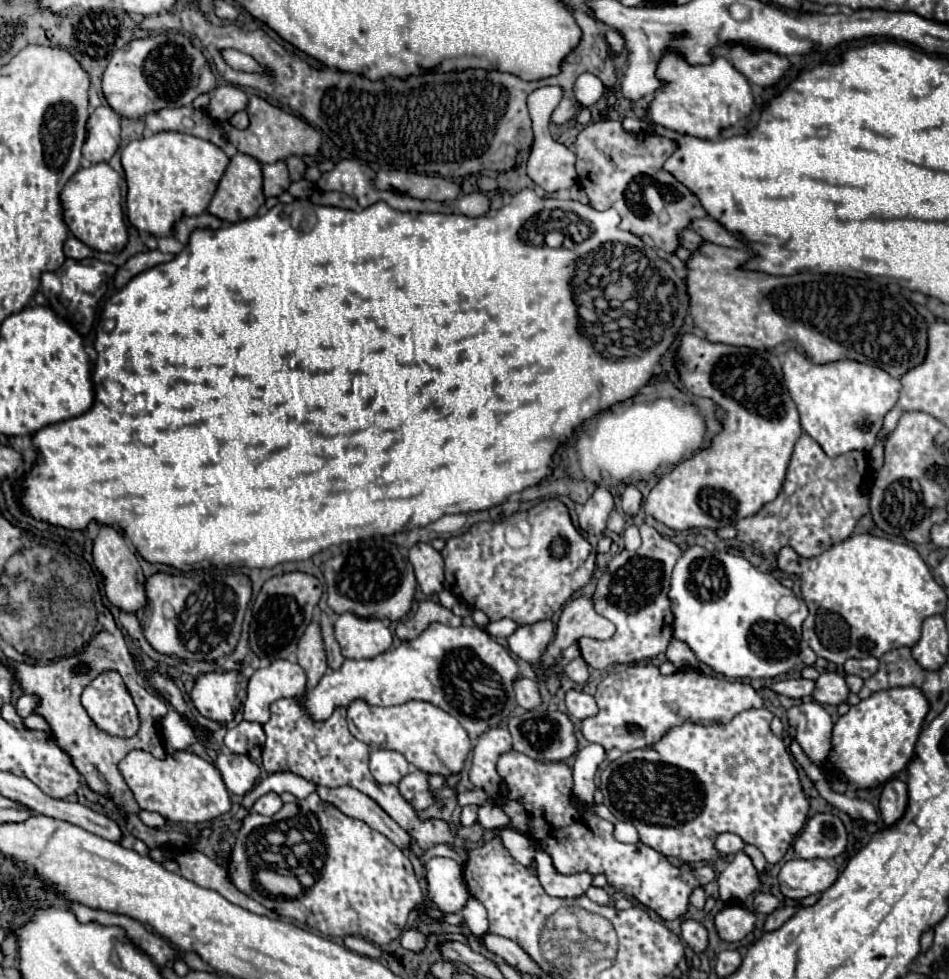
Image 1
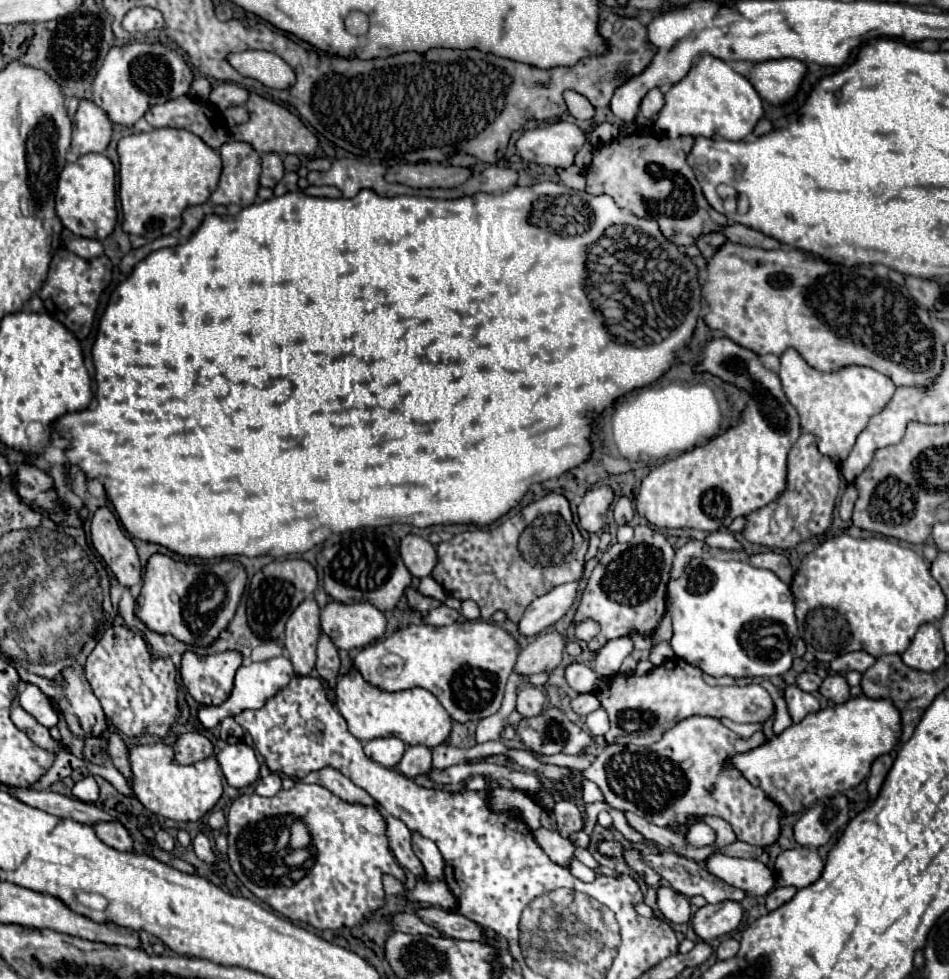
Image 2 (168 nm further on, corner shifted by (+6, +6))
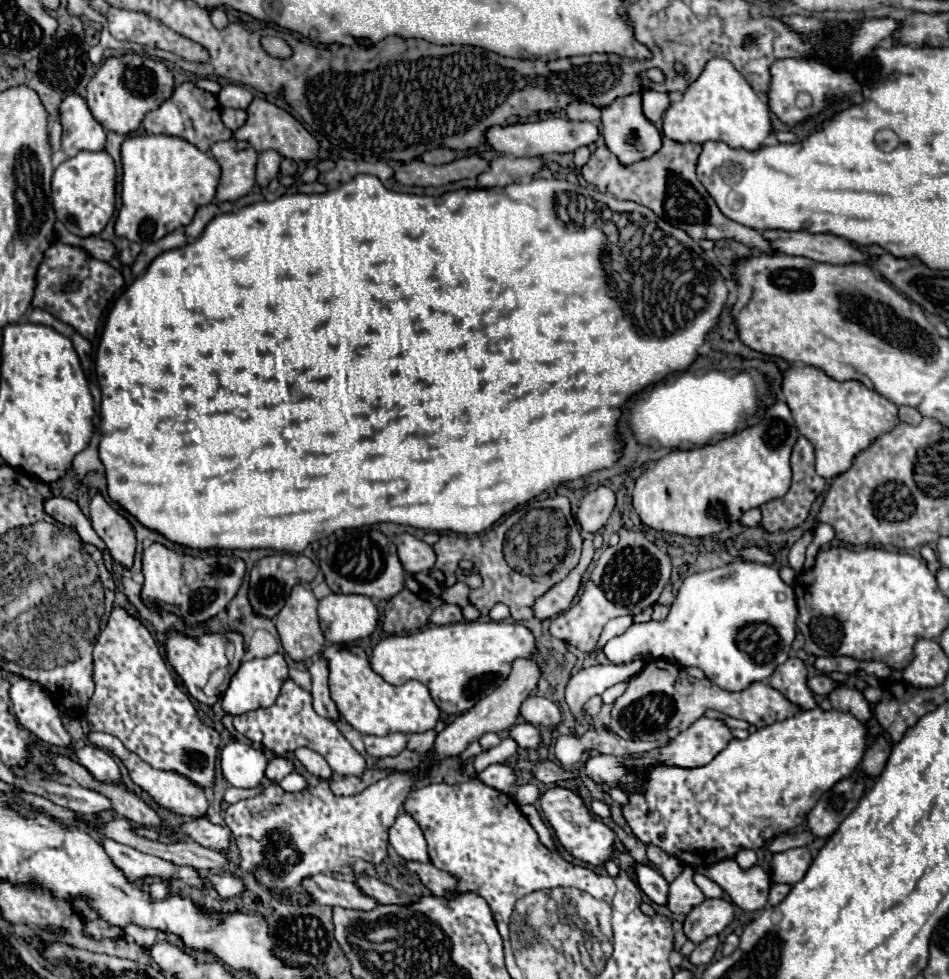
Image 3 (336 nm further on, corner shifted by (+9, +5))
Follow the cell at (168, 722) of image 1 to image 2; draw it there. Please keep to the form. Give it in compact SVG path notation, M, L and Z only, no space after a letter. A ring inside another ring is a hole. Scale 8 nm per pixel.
M275 657L275 659L267 659L267 661L259 661L259 663L249 663L249 665L241 665L239 671L235 673L235 681L233 681L233 689L229 699L219 705L219 707L203 707L199 711L199 721L203 727L211 729L215 727L223 717L233 717L245 709L261 709L267 699L275 697L283 687L287 687L287 683L291 681L291 677L295 675L295 669L291 665L291 661L287 657Z

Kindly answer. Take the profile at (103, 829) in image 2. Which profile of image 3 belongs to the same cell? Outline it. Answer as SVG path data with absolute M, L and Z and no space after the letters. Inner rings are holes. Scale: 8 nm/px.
M110 838L104 840L104 850L112 858L112 862L122 868L122 872L128 876L128 880L142 880L144 876L152 878L180 878L196 888L202 888L202 880L198 872L190 866L178 866L172 862L164 862L156 856L148 856L138 852L136 848L122 846Z

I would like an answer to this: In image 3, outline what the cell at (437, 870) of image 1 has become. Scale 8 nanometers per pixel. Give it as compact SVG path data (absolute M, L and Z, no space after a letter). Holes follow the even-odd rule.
M406 812L400 814L390 828L390 844L392 848L406 860L416 860L416 862L428 862L428 846L422 834L422 828L408 816Z

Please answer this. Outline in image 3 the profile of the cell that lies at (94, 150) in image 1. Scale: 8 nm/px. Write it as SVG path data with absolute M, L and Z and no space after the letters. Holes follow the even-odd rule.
M78 94L66 96L64 104L60 106L60 112L62 116L64 114L68 116L72 112L72 134L62 136L62 150L68 156L74 156L82 150L88 150L88 152L104 150L106 130L94 120L84 98L80 98Z

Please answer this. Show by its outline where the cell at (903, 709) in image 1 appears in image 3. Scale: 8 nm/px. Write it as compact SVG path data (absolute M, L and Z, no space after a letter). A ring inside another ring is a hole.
M812 708L752 732L746 740L732 740L704 768L684 772L682 768L656 766L648 774L646 794L634 792L624 806L624 818L644 844L656 844L688 866L708 866L722 858L734 858L740 848L760 850L764 840L800 826L824 792L854 774L868 748L868 726L850 712L824 712Z

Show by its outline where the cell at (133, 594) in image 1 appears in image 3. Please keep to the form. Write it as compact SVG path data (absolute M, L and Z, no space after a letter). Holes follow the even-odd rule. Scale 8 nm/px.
M96 494L90 502L90 522L96 534L104 540L110 556L124 568L132 568L136 538L130 522L118 514L102 494Z

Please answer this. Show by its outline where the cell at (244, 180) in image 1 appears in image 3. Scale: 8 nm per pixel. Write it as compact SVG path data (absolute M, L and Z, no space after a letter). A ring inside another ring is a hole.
M226 140L212 146L212 156L222 168L222 178L216 190L216 202L234 202L246 196L254 186L256 150L248 142Z

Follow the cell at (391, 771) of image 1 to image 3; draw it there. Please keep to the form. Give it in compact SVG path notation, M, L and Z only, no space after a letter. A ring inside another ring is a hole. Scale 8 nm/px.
M386 734L386 736L364 736L366 752L372 758L398 756L406 748L406 734Z

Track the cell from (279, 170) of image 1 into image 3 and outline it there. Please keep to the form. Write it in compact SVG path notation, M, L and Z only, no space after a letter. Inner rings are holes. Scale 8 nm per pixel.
M266 150L258 156L258 166L256 166L256 182L260 186L268 186L270 180L278 176L282 156L276 150Z

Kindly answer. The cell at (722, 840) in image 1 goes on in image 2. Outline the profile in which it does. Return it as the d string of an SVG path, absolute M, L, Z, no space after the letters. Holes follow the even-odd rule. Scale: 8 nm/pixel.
M695 823L695 825L691 825L687 829L685 841L691 847L707 847L707 845L715 843L715 831L709 825L705 825L705 823Z

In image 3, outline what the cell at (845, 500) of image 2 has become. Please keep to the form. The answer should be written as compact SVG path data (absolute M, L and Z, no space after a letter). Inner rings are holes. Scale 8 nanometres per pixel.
M820 524L816 534L814 534L814 540L812 544L808 546L806 550L806 564L804 564L804 570L808 570L812 564L814 564L814 558L816 558L816 552L820 550L822 544L828 544L830 540L834 538L834 528L830 524Z

